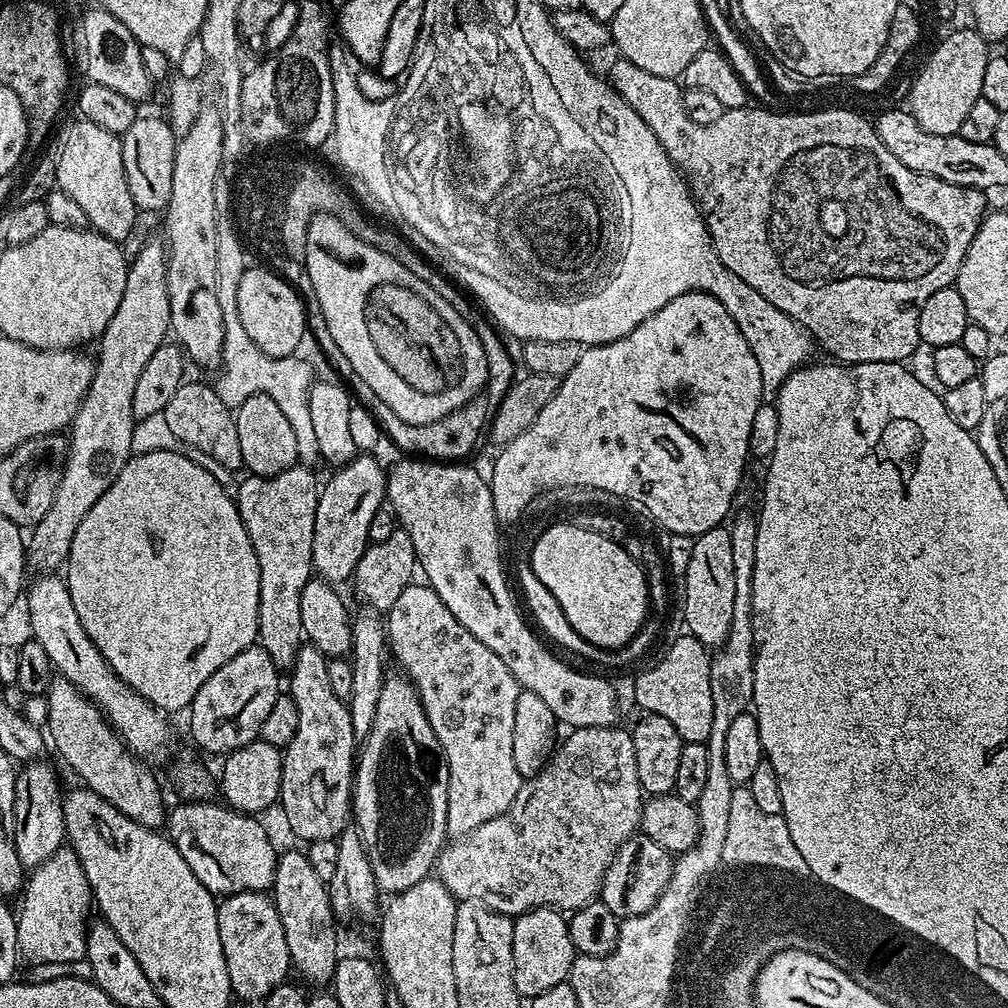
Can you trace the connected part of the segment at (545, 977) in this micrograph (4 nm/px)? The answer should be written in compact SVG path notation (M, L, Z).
M531 908L512 921L514 926L514 986L522 998L531 998L538 994L546 994L554 986L565 983L576 961L576 947L570 942L570 930L563 911L555 908Z

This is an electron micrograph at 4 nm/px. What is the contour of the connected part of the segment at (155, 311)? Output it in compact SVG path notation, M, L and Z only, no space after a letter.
M163 239L148 240L131 257L126 274L126 290L122 290L122 302L118 302L118 310L114 310L114 318L110 318L110 326L100 335L98 347L100 357L95 357L96 372L80 409L70 425L68 436L68 460L64 464L64 473L58 482L58 494L54 494L54 506L46 510L42 522L30 529L26 540L26 564L36 574L52 574L56 567L63 565L70 554L70 546L74 542L74 534L78 534L78 526L82 526L82 518L90 514L90 506L110 490L114 478L122 474L122 466L132 459L134 453L130 446L130 438L134 438L136 411L134 410L134 389L138 386L138 378L142 378L142 370L146 370L146 362L169 339L172 323L170 322L170 294L166 286L166 270L168 269L168 250Z

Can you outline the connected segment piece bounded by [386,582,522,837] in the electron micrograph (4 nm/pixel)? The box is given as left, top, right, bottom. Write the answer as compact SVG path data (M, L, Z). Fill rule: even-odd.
M413 582L402 590L398 602L386 614L386 644L396 655L401 664L403 675L411 680L420 695L420 701L426 712L426 718L438 738L448 763L448 809L446 822L449 833L453 837L465 836L482 826L482 822L490 822L490 818L498 818L512 803L518 794L522 779L514 766L514 712L520 684L510 674L506 662L482 646L450 610L446 610L446 602L438 598L438 594L424 582Z

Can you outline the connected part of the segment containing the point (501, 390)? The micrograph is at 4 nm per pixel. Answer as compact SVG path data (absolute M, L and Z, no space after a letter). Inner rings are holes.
M315 298L309 299L304 306L306 328L311 339L312 336L316 339L321 354L328 359L329 366L341 376L337 377L346 385L349 393L354 397L355 403L361 404L363 408L370 410L370 414L374 414L374 418L380 423L381 433L387 439L389 436L404 451L401 453L411 454L416 458L427 458L433 462L460 462L465 459L463 456L468 456L475 450L480 435L483 432L485 435L486 429L491 425L492 415L498 410L506 390L510 390L512 381L518 376L518 368L512 364L510 356L506 352L506 346L500 341L500 332L479 311L476 312L469 311L466 319L468 325L474 330L474 334L478 334L478 342L482 342L482 350L486 354L488 383L483 393L475 396L466 406L446 414L446 418L442 418L438 422L411 424L402 422L402 418L398 418L398 414L394 414L394 410L390 410L390 406L386 406L386 402L382 402L382 398L378 398L378 394L374 394L374 390L370 390L370 386L366 386L366 382L362 382L362 378L358 378L358 374L354 374L354 366L350 366L350 358L346 358L342 354L342 349L334 343L334 337L330 335L330 326L326 326L326 318L322 318L318 301Z

